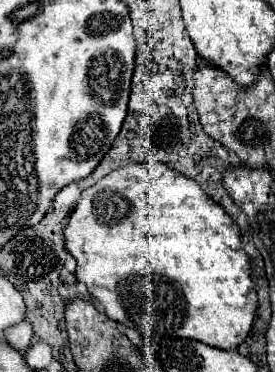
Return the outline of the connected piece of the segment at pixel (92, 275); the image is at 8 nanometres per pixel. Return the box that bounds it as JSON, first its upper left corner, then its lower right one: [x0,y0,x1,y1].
[65,162,257,350]

